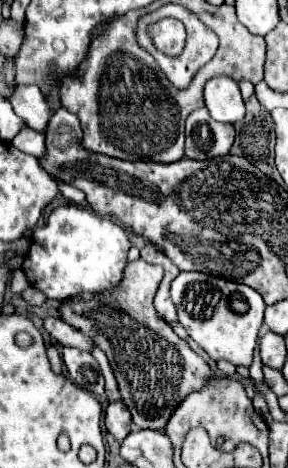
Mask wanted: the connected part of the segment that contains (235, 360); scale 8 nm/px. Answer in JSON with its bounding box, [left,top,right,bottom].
[171,271,265,367]

